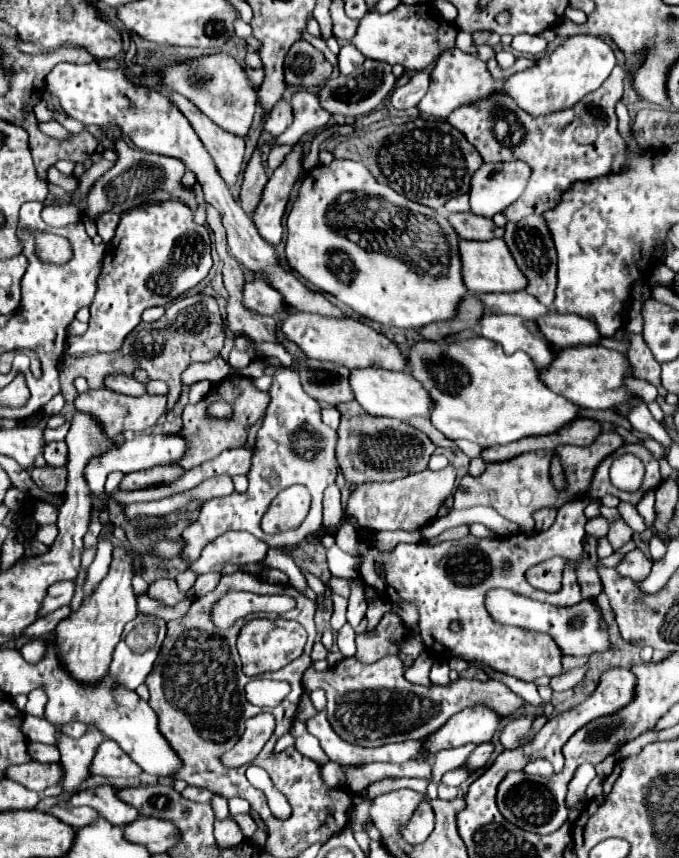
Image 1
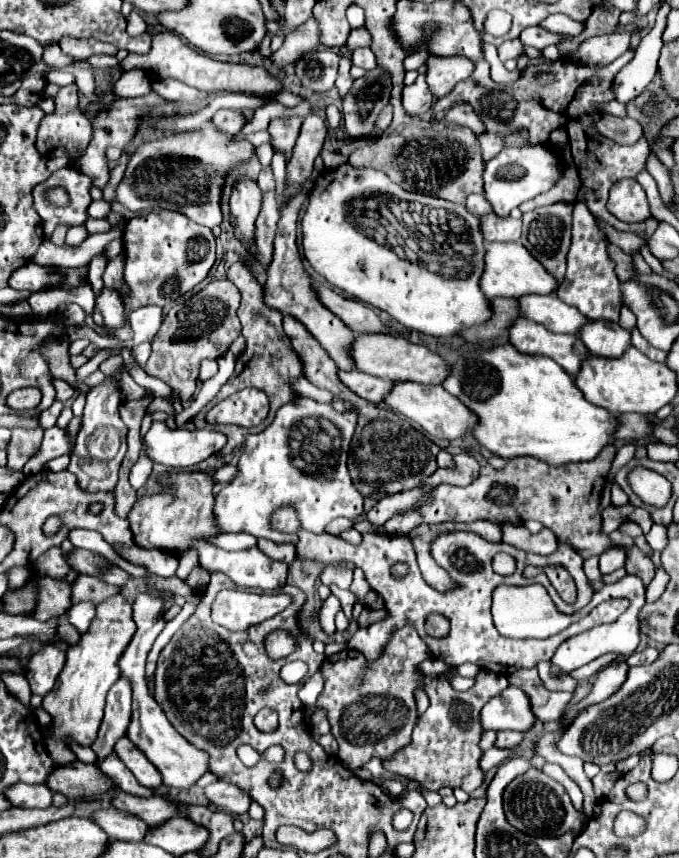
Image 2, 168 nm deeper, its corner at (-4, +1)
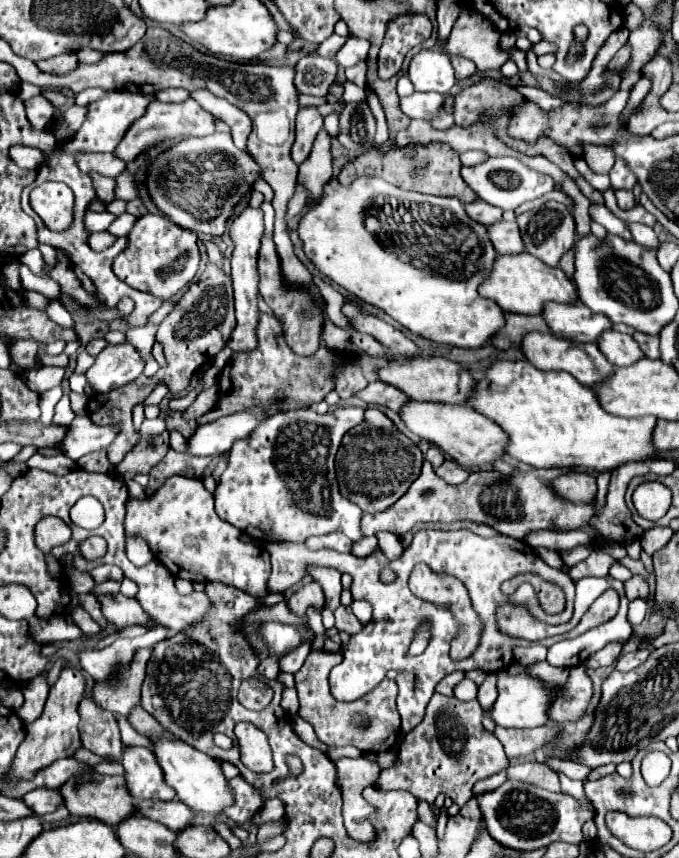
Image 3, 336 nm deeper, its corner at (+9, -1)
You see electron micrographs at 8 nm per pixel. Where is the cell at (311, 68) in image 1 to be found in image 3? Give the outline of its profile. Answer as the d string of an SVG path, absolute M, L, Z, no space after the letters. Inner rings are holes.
M304 56L296 64L296 88L300 94L326 96L330 86L336 82L336 72L336 60Z

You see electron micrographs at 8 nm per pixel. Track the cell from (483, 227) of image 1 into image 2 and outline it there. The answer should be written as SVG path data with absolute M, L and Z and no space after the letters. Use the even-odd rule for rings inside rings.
M495 214L479 216L479 230L485 240L491 242L517 242L521 236L521 220L513 220L511 216L499 218Z

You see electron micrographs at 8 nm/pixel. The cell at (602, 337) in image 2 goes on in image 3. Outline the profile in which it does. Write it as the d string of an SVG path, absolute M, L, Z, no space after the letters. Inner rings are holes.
M614 330L604 334L604 342L600 342L598 348L614 366L632 366L644 358L644 352L632 336Z

